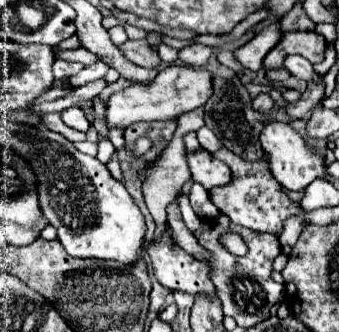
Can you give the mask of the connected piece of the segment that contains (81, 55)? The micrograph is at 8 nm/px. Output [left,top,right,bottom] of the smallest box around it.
[56,47,103,66]

